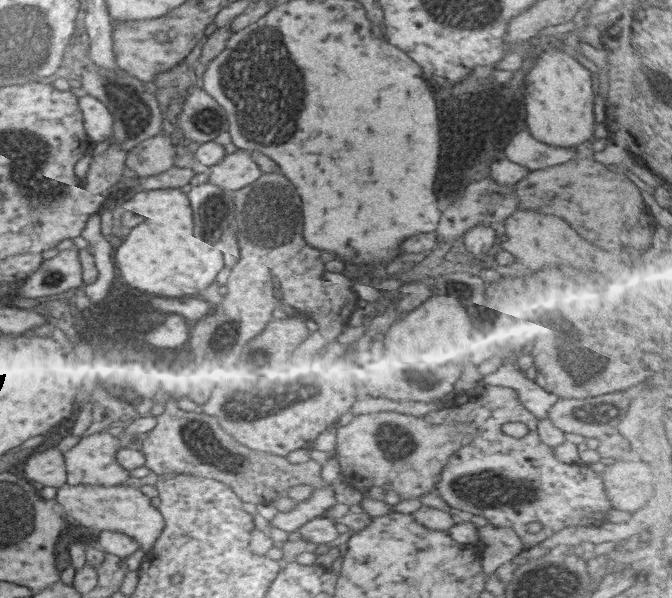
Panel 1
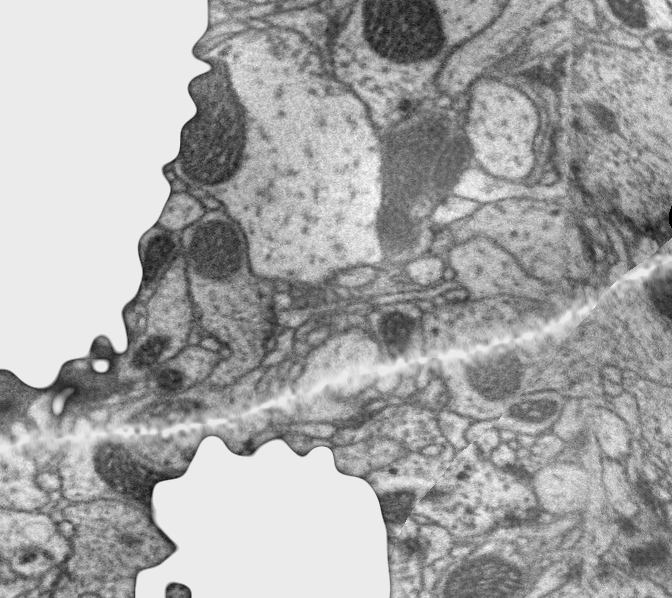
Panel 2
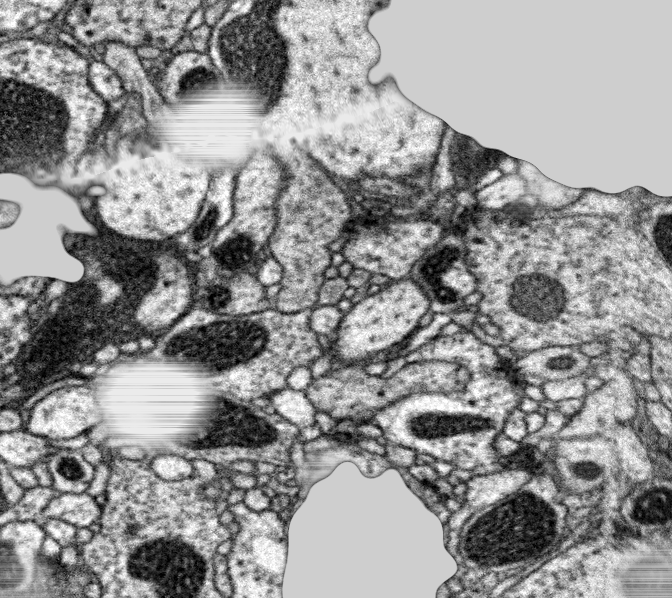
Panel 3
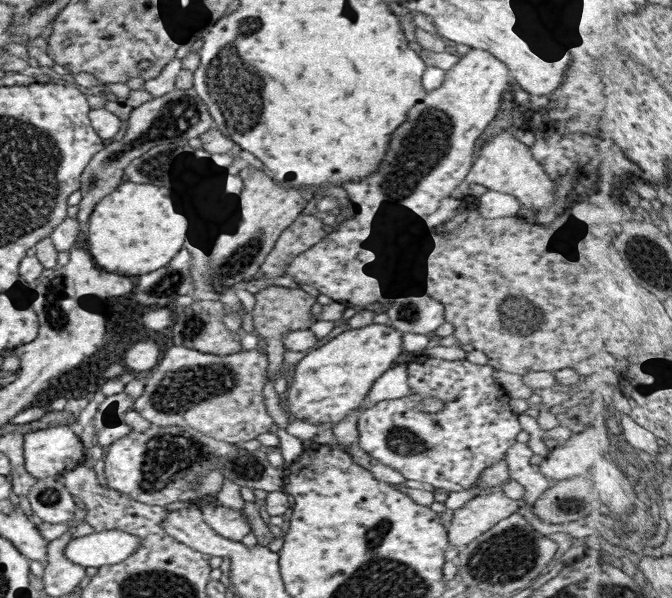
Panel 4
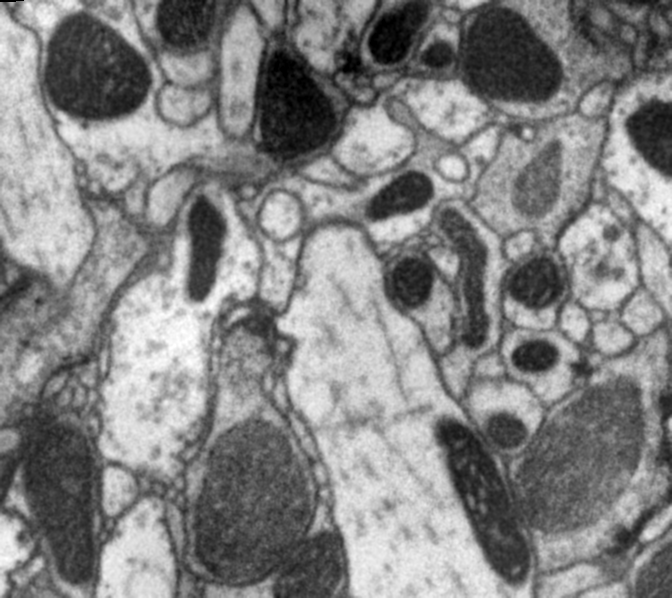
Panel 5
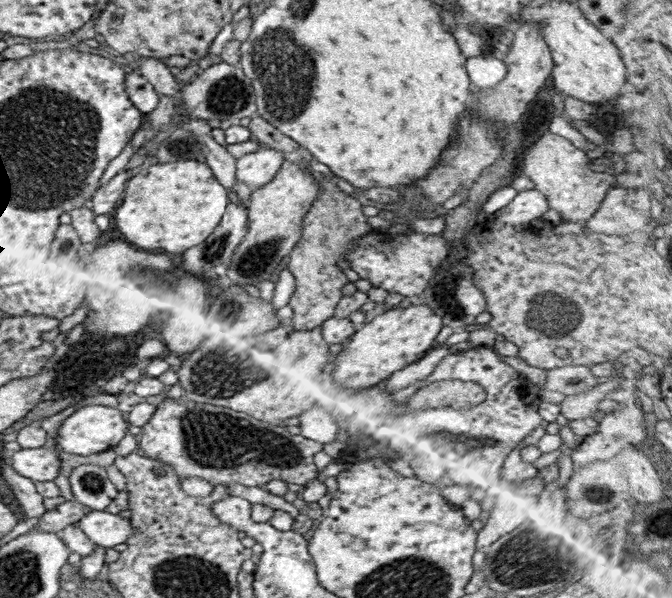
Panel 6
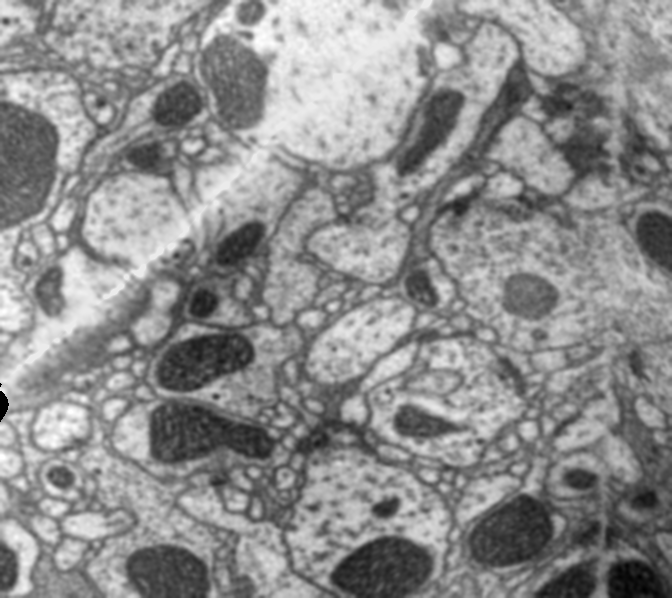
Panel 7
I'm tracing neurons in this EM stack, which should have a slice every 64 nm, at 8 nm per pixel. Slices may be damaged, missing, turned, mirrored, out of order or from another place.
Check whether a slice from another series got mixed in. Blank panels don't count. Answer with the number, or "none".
5

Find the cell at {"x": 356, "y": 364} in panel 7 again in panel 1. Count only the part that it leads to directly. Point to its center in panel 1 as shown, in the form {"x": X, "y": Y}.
{"x": 429, "y": 341}

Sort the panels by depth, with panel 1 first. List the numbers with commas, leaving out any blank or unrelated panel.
1, 2, 3, 6, 7, 4

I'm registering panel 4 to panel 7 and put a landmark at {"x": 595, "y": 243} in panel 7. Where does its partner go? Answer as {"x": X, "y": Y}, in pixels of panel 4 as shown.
{"x": 585, "y": 267}

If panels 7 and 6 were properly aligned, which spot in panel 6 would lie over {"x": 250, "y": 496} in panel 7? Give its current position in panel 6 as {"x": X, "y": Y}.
{"x": 278, "y": 506}

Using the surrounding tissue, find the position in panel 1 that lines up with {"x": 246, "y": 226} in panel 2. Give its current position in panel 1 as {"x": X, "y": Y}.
{"x": 302, "y": 190}

